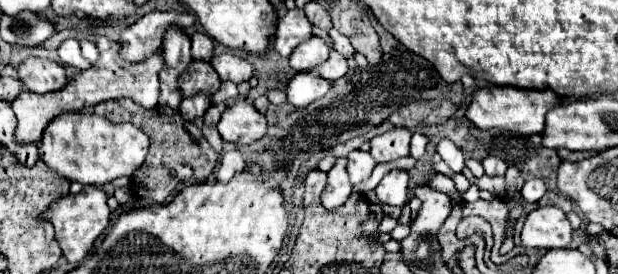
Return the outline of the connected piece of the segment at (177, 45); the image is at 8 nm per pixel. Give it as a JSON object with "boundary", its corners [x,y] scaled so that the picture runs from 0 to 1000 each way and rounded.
{"boundary":[[[277,95],[264,131],[264,255],[257,263],[257,387],[286,401],[293,380],[293,336],[286,321],[286,285],[309,234],[309,139],[293,95]]]}

